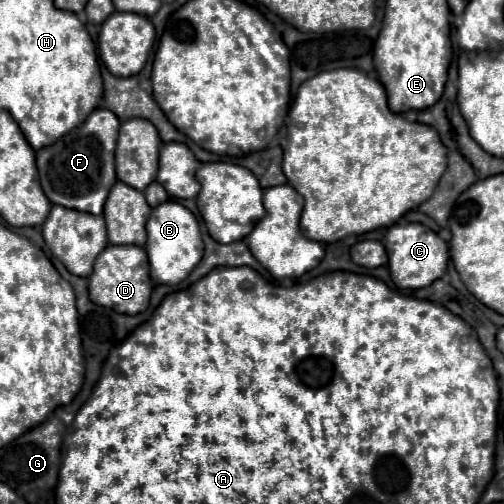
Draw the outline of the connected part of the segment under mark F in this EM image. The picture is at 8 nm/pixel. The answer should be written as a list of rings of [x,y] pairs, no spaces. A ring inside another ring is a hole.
[[[97,107],[81,127],[57,139],[57,143],[37,151],[37,169],[45,195],[51,203],[87,211],[91,215],[103,213],[105,195],[117,181],[115,177],[115,145],[119,119],[105,107]]]

